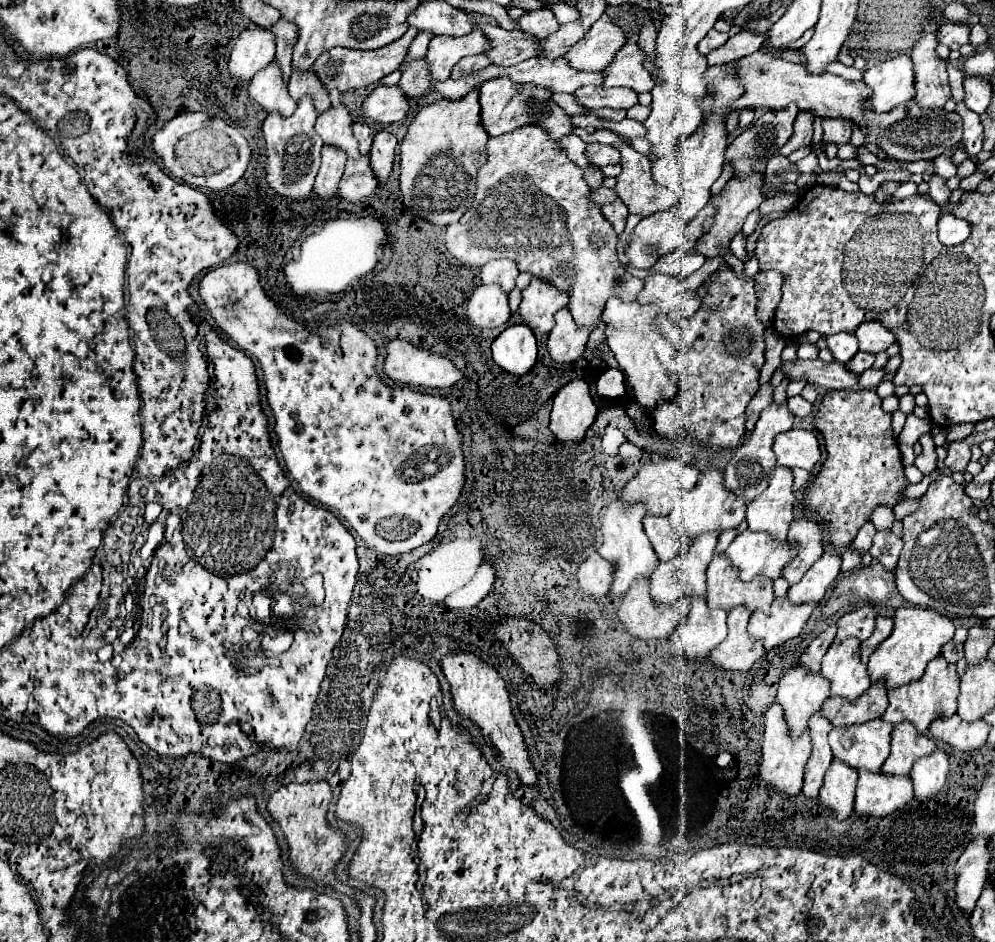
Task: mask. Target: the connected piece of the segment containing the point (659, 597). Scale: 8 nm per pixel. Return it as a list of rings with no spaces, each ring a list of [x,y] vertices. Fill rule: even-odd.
[[[702,533],[686,549],[678,551],[678,555],[672,561],[658,563],[658,567],[652,573],[652,583],[650,583],[650,591],[652,591],[654,601],[658,601],[662,605],[672,605],[680,595],[688,595],[688,597],[706,595],[706,569],[708,569],[712,555],[714,555],[718,535],[720,533]]]

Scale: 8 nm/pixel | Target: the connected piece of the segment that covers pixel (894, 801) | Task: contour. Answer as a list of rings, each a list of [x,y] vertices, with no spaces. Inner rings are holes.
[[[860,769],[858,775],[854,809],[860,815],[884,817],[914,797],[910,777],[888,777],[886,773],[868,773],[868,769]]]

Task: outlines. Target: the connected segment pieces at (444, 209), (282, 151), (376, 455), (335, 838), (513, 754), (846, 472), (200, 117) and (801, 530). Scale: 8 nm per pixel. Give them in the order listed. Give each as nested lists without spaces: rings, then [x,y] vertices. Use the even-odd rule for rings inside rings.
[[[478,87],[472,93],[464,95],[464,99],[448,101],[438,99],[436,103],[424,105],[414,117],[412,125],[400,147],[400,191],[404,195],[406,207],[410,207],[418,217],[432,221],[434,225],[448,225],[448,221],[456,221],[464,209],[468,209],[468,201],[476,191],[476,175],[478,169],[486,161],[486,131],[480,125],[480,103],[478,103]]]
[[[302,97],[292,117],[280,117],[280,113],[268,113],[264,121],[262,129],[266,139],[266,151],[268,151],[266,181],[280,195],[304,199],[312,193],[314,177],[320,169],[320,149],[324,145],[324,141],[320,141],[320,135],[314,131],[316,117],[318,117],[318,111],[312,105],[312,99]]]
[[[228,263],[228,265],[222,265],[222,267],[216,267],[216,269],[210,269],[208,273],[206,272],[207,270],[204,270],[192,281],[188,291],[193,301],[200,307],[201,316],[218,332],[224,342],[231,345],[236,343],[244,353],[254,355],[254,357],[260,361],[260,364],[257,361],[255,362],[255,367],[258,383],[260,383],[258,385],[262,409],[268,419],[268,431],[270,433],[271,443],[274,445],[278,463],[285,474],[290,471],[290,475],[298,481],[298,484],[295,481],[291,482],[292,488],[307,501],[311,502],[313,499],[314,506],[319,506],[319,504],[322,503],[322,505],[334,509],[336,513],[340,513],[340,515],[352,525],[352,528],[348,525],[347,529],[356,540],[356,549],[358,549],[358,535],[366,541],[366,545],[368,545],[370,549],[374,549],[374,551],[378,551],[378,553],[384,553],[384,555],[408,553],[408,551],[412,551],[412,549],[416,549],[416,547],[426,545],[430,539],[434,539],[442,517],[444,517],[454,505],[460,503],[460,495],[462,495],[462,491],[464,491],[464,481],[466,481],[466,463],[464,463],[464,453],[462,453],[464,437],[462,437],[462,433],[460,433],[458,427],[456,427],[456,419],[454,419],[454,415],[452,415],[450,401],[448,401],[446,397],[440,397],[440,395],[418,393],[418,391],[414,391],[414,389],[410,389],[410,387],[406,387],[406,385],[404,385],[404,387],[390,387],[390,385],[386,385],[384,381],[380,381],[380,377],[378,377],[378,373],[376,373],[376,359],[378,359],[376,343],[374,343],[364,331],[356,329],[354,325],[340,325],[340,327],[334,327],[334,329],[330,327],[324,335],[320,335],[320,333],[316,335],[316,333],[308,331],[306,327],[302,327],[300,323],[296,323],[290,309],[280,307],[274,299],[270,299],[270,297],[266,295],[264,287],[262,287],[262,283],[260,283],[260,275],[258,275],[258,271],[256,271],[254,265],[250,265],[250,263]]]
[[[310,781],[310,783],[290,783],[286,787],[280,787],[268,801],[270,815],[278,821],[282,827],[286,841],[290,845],[290,859],[294,863],[294,869],[300,875],[312,877],[318,883],[331,885],[339,893],[357,894],[358,888],[337,881],[334,869],[338,861],[344,857],[348,839],[342,831],[334,829],[328,819],[328,805],[332,799],[332,789],[326,781]]]
[[[450,651],[448,655],[444,655],[440,667],[442,667],[448,683],[452,685],[452,697],[454,697],[456,711],[472,717],[472,721],[482,729],[486,741],[490,741],[498,749],[500,761],[506,769],[516,771],[524,785],[534,785],[538,773],[528,757],[528,749],[526,749],[522,731],[512,713],[510,693],[506,689],[504,679],[500,677],[500,673],[486,661],[478,659],[474,653],[466,653],[466,651]]]
[[[874,389],[828,391],[814,419],[824,437],[828,459],[818,477],[806,487],[802,507],[822,519],[830,533],[830,545],[840,549],[854,541],[858,529],[870,519],[878,505],[894,507],[900,491],[908,485],[902,467],[902,455],[892,439],[892,415],[882,409],[882,399]]]
[[[180,113],[154,135],[152,147],[174,177],[182,179],[190,187],[210,191],[226,189],[242,179],[252,157],[246,137],[234,125],[206,113]]]
[[[796,517],[790,525],[788,539],[794,543],[798,541],[798,555],[794,557],[792,565],[784,569],[784,577],[788,579],[790,585],[798,583],[804,573],[816,563],[816,559],[822,557],[824,553],[824,531],[822,527],[808,519],[808,517]]]

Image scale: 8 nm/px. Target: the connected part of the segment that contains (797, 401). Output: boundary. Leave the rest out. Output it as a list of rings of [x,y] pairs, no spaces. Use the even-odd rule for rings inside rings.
[[[800,395],[790,397],[790,399],[788,399],[788,407],[790,407],[790,411],[792,411],[796,417],[810,417],[812,411],[814,411],[814,405],[808,403],[806,399],[802,399]]]

